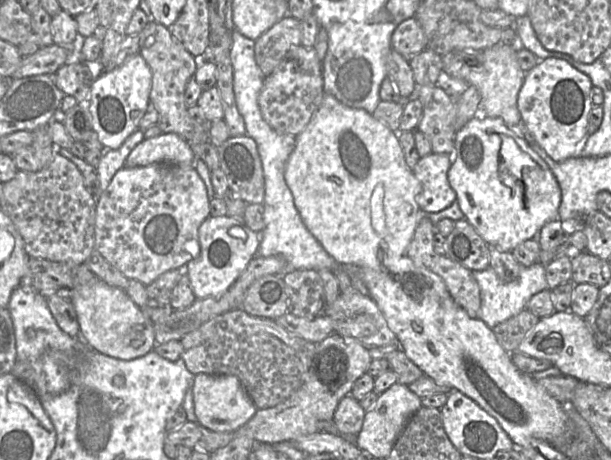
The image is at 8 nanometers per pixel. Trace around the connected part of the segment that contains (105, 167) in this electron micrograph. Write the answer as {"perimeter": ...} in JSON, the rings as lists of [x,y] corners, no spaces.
{"perimeter":[[[138,128],[127,137],[118,149],[104,149],[102,158],[96,168],[96,175],[99,180],[99,187],[93,195],[96,206],[101,194],[108,187],[115,173],[124,166],[131,151],[143,140],[144,132]]]}

